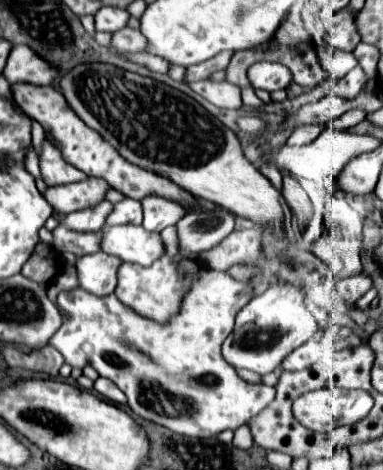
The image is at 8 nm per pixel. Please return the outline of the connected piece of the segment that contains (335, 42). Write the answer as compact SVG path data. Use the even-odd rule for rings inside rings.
M350 7L338 11L334 15L334 25L326 29L326 41L336 47L336 49L344 49L344 51L352 51L358 43L360 43L360 33L356 31L356 27L352 27L352 15L350 15Z

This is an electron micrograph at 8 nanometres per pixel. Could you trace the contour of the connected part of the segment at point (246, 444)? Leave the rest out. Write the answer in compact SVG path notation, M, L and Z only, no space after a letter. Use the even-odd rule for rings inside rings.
M242 425L242 427L238 427L236 431L234 431L234 441L232 441L236 447L240 447L240 449L250 449L252 445L254 445L254 439L252 439L252 435L250 435L250 431L248 431L248 427L246 425Z

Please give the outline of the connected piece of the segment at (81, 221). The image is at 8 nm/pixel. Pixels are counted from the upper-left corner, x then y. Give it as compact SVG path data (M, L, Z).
M102 201L96 207L68 213L62 219L62 225L74 231L100 231L106 223L106 217L112 213L112 207L114 205L110 201Z

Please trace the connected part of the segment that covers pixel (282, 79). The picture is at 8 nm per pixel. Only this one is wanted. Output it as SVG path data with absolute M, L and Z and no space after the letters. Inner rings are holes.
M256 63L248 69L248 79L254 89L264 89L264 91L276 91L276 89L286 89L288 83L292 81L292 75L288 67L280 63Z

